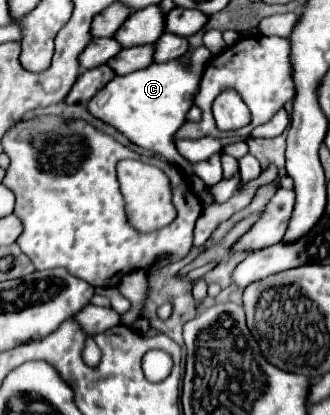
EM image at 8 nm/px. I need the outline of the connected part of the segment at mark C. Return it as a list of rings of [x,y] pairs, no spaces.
[[[205,46],[193,48],[187,60],[189,62],[177,58],[177,60],[169,60],[167,64],[151,64],[151,68],[135,70],[125,76],[115,76],[99,94],[95,94],[95,98],[91,98],[89,112],[101,118],[103,122],[115,126],[137,146],[161,154],[171,164],[179,166],[183,172],[199,176],[207,186],[215,186],[217,182],[223,180],[223,170],[219,162],[221,152],[217,152],[209,160],[191,164],[177,152],[173,144],[173,134],[185,124],[185,116],[193,106],[193,98],[199,90],[203,68],[211,60],[211,52]]]

